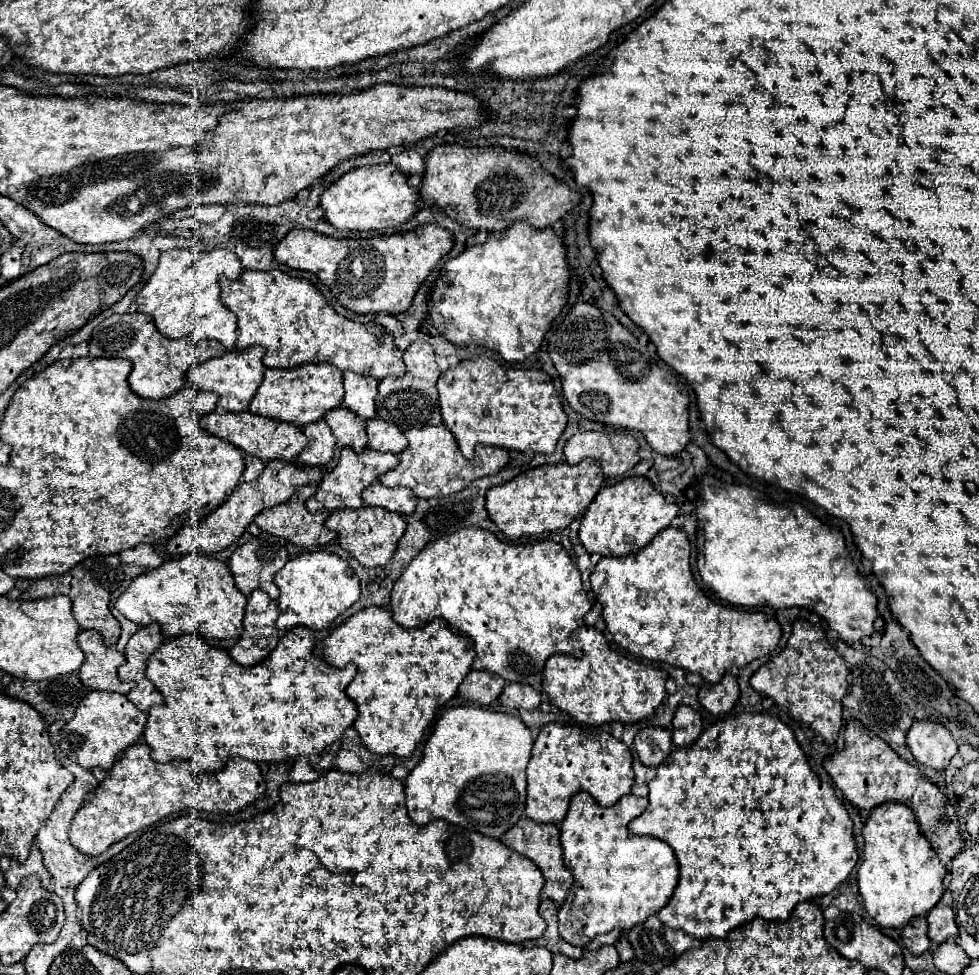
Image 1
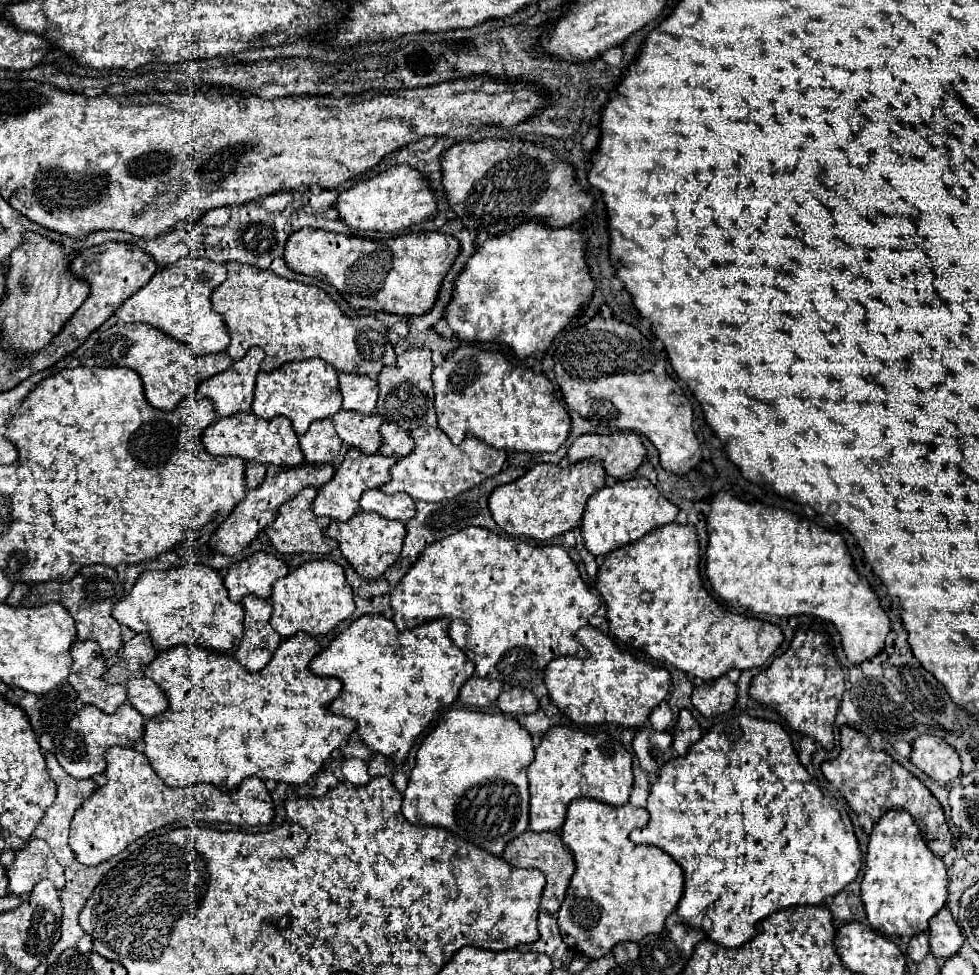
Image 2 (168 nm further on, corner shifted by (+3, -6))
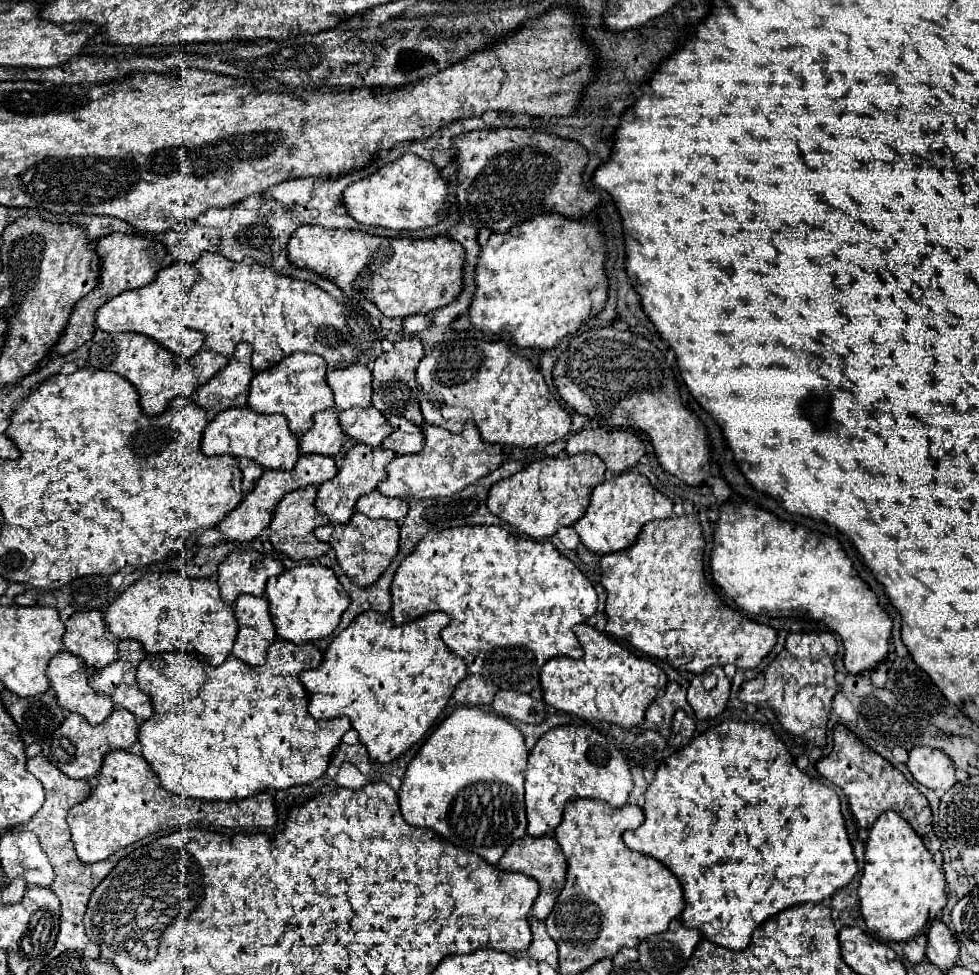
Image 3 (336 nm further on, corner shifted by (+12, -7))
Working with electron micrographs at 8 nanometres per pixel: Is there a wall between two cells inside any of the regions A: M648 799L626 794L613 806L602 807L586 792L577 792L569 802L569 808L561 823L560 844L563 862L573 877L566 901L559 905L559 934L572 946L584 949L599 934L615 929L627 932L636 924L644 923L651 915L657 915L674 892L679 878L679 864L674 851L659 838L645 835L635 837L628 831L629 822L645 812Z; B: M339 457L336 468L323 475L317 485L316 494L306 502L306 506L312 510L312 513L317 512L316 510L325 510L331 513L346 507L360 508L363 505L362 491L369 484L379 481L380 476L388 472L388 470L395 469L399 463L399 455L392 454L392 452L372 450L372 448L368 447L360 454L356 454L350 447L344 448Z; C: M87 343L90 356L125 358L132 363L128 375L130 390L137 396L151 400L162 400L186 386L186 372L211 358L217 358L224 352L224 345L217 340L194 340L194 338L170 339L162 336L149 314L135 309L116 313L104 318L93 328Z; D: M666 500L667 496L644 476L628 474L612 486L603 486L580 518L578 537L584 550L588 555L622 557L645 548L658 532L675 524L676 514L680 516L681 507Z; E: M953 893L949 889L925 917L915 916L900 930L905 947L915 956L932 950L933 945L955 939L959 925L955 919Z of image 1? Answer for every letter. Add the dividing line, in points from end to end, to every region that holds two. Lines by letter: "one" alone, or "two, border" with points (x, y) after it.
A: one
B: one
C: one
D: one
E: two, border (925, 916), (927, 937), (933, 944)

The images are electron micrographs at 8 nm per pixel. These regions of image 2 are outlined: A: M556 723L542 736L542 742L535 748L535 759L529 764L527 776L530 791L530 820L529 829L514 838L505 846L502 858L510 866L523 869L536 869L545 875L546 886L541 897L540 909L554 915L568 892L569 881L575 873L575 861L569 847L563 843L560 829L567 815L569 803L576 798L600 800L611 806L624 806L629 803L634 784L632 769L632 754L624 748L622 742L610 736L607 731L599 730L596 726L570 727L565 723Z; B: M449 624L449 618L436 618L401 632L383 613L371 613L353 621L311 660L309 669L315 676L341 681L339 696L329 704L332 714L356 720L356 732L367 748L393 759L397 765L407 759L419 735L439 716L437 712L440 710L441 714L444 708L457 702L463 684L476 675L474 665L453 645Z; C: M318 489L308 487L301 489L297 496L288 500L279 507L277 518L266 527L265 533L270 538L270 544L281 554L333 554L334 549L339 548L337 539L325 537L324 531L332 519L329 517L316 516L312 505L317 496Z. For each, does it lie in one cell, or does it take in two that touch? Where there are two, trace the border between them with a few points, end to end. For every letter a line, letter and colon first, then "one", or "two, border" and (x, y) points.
A: two, border (528, 829), (538, 832), (548, 830), (559, 831)
B: one
C: one

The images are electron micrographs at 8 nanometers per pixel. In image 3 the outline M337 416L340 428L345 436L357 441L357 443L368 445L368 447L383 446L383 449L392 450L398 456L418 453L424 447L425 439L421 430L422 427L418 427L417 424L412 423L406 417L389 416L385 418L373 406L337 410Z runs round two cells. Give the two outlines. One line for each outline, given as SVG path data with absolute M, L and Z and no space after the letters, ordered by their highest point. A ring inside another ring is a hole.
M373 406L337 410L337 416L345 436L357 441L357 443L368 445L368 447L381 446L382 441L393 430L392 426L388 425L387 418Z
M389 416L387 423L392 426L393 430L382 441L383 449L392 450L398 456L422 451L425 443L422 427L418 427L417 424L412 423L406 417Z

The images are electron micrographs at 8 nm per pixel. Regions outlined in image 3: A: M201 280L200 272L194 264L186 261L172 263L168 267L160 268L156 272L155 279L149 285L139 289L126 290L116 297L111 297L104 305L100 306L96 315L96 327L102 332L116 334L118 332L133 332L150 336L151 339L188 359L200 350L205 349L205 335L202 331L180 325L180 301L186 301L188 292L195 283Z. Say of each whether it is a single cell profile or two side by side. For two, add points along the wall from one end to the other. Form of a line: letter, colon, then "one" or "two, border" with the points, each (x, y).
A: one

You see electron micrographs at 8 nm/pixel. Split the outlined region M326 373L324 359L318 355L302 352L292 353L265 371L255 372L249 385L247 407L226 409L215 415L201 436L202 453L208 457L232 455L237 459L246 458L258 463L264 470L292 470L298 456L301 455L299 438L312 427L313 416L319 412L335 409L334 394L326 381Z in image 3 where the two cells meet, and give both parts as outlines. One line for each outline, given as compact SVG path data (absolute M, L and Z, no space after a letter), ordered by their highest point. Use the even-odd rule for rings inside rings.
M292 353L265 371L255 372L249 385L247 406L261 414L284 415L290 431L300 438L313 424L316 413L335 409L334 394L325 375L324 359L309 353Z
M248 406L226 409L215 415L205 427L200 448L208 457L232 455L237 459L246 458L258 463L264 470L292 470L301 455L299 438L290 431L284 415L256 413Z

